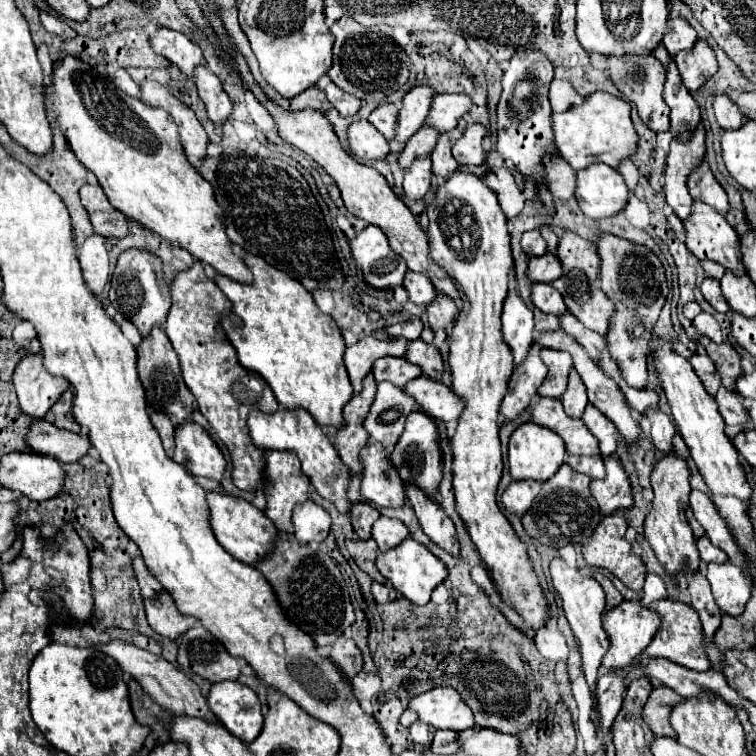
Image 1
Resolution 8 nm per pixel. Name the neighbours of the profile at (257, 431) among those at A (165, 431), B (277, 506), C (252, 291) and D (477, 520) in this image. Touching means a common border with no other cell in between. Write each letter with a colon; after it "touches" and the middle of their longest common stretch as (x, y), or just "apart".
A: apart
B: touches (298, 460)
C: touches (304, 410)
D: apart

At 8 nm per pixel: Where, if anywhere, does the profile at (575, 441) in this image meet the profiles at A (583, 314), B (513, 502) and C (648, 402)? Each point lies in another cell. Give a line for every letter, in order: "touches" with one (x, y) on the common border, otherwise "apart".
A: apart
B: apart
C: apart

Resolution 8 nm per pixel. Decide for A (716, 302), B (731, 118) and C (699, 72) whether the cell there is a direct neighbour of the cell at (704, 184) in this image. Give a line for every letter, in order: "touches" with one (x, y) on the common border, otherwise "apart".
A: apart
B: apart
C: apart

